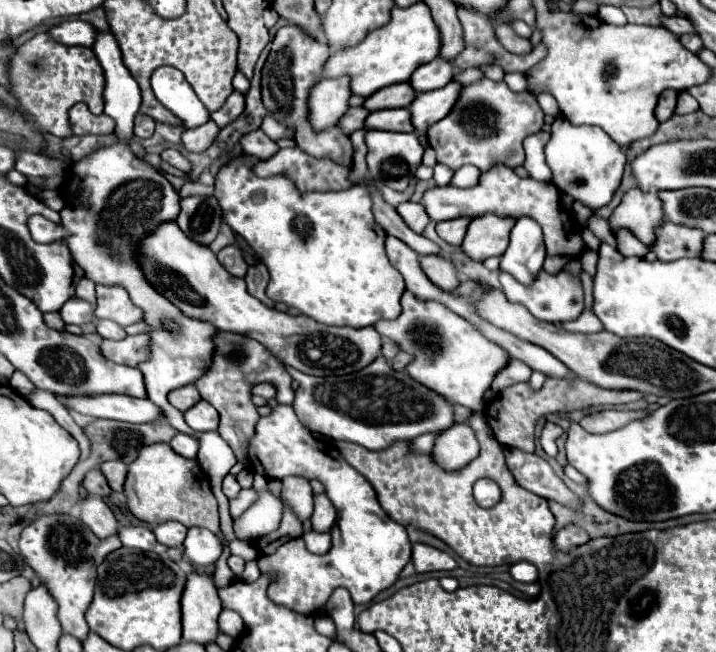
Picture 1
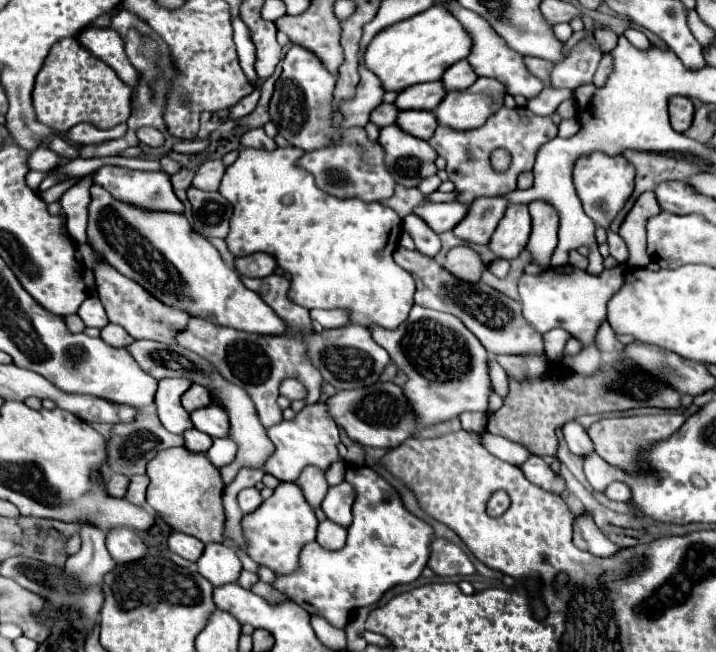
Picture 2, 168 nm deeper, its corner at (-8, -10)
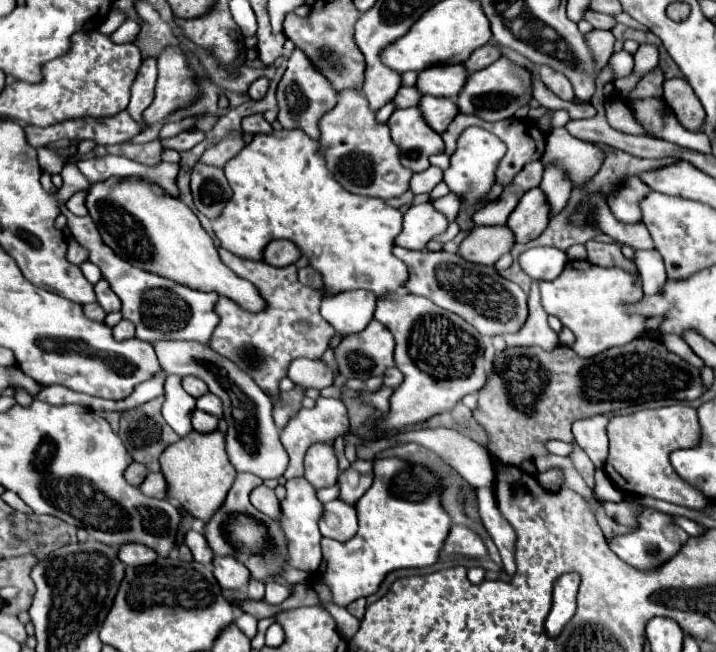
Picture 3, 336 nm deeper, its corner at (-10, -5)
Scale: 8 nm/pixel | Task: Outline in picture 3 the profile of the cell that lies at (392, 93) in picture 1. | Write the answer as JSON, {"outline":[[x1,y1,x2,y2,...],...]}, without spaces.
{"outline":[[438,65,422,71,416,81,416,89,424,95,436,95,436,97,452,97,456,99,462,85,466,83,466,69,464,65]]}

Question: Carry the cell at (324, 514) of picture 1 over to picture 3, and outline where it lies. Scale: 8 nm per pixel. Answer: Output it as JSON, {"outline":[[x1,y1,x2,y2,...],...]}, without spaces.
{"outline":[[354,461,346,471,338,475,338,499,354,505,366,493,366,489,370,489,372,477,372,461]]}

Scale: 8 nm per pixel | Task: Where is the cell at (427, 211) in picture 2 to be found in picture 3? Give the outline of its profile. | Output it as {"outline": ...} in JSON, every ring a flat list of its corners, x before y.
{"outline":[[432,203,412,205,404,213,404,227,396,237,396,245,406,249,426,249,426,243,434,239,434,235,444,233,446,227,446,217,442,217,442,213,438,213]]}

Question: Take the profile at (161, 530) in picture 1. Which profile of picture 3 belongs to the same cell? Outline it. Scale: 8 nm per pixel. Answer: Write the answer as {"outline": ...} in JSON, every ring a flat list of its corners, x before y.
{"outline":[[188,531,186,537,184,537,184,543,190,547,190,551,192,551,192,555,194,555,194,559,198,563,210,565,214,553,212,553,212,549,210,549,210,545,208,545,208,541,206,541,204,535,200,535,196,531]]}

